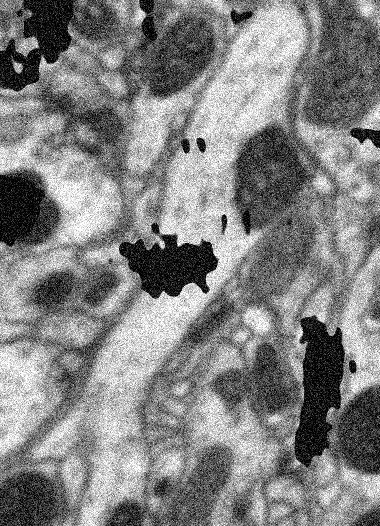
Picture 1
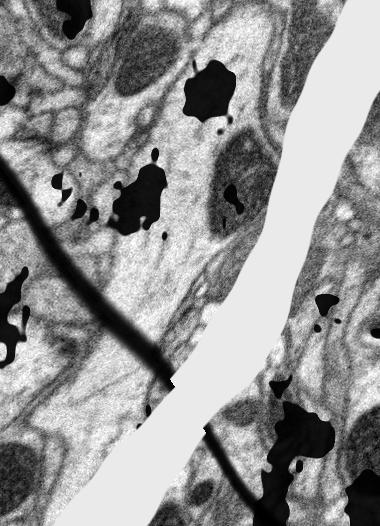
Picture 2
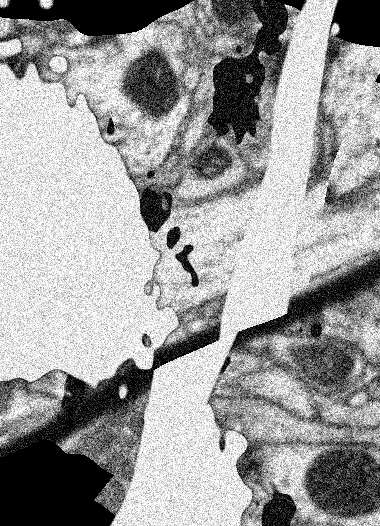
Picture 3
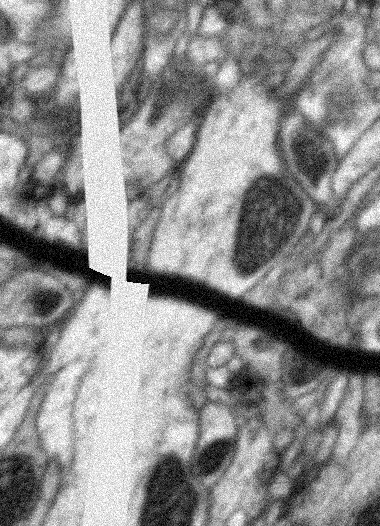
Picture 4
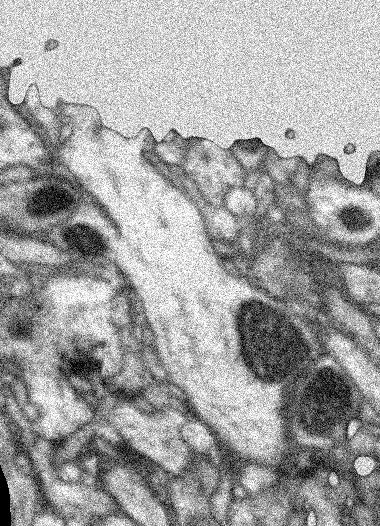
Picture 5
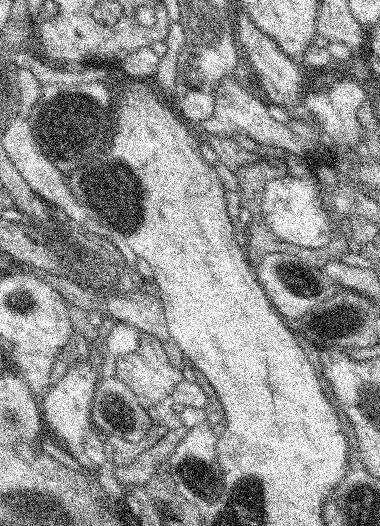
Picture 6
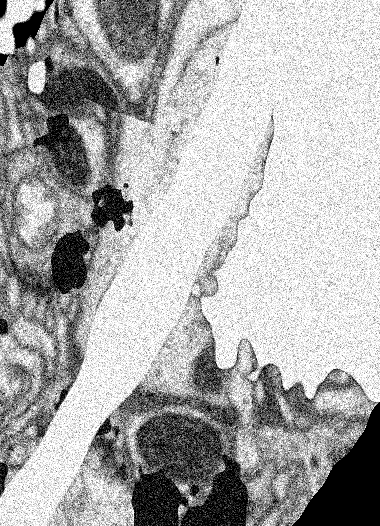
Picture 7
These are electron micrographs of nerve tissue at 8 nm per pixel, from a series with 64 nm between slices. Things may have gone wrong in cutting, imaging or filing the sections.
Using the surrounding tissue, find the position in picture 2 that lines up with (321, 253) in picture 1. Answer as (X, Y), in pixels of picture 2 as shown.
(332, 272)

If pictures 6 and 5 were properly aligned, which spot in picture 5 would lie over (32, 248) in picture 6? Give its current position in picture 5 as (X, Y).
(345, 278)

